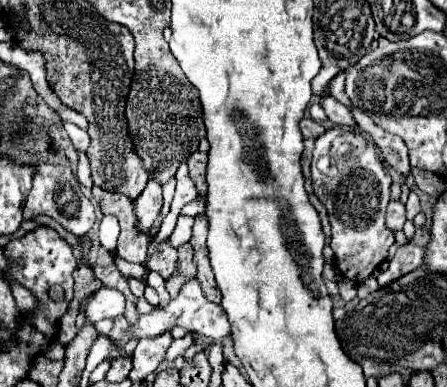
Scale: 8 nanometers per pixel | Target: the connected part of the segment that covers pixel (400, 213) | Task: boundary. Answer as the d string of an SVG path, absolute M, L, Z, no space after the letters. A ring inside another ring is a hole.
M390 201L388 209L386 209L386 227L390 231L402 231L406 223L406 211L404 211L404 203L400 201Z

